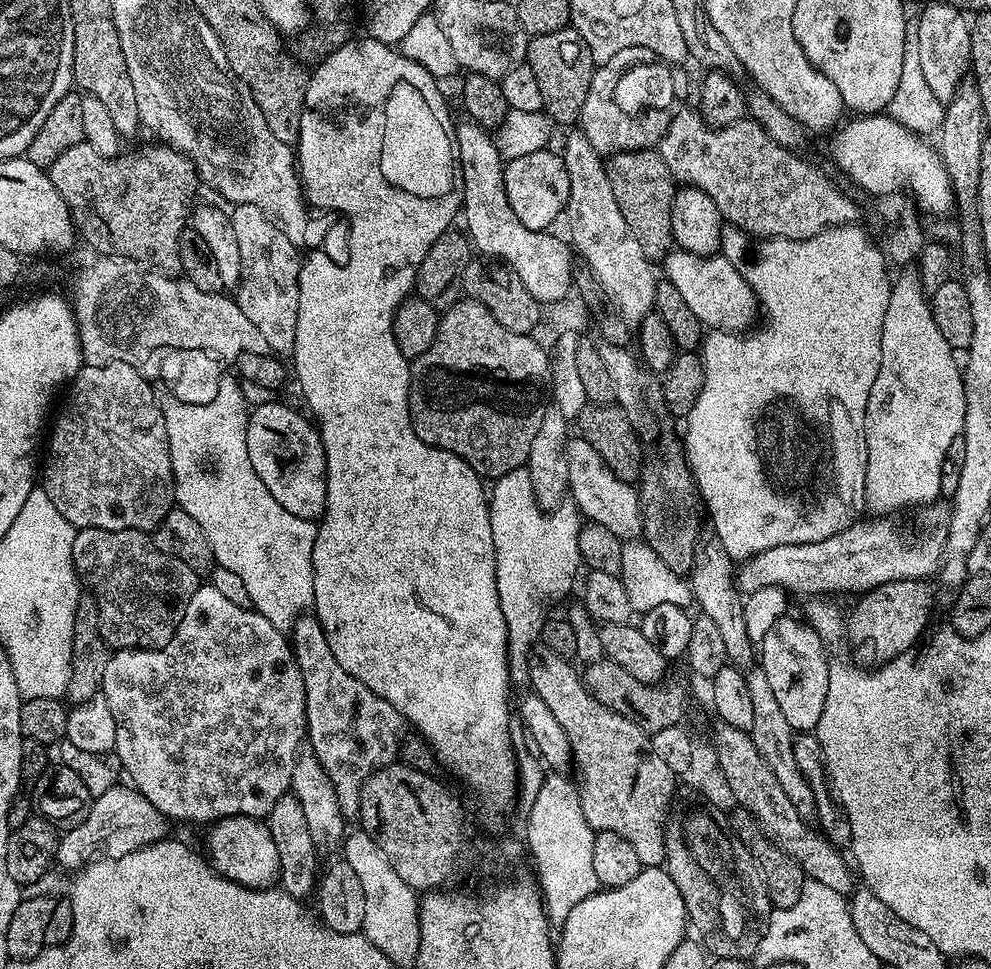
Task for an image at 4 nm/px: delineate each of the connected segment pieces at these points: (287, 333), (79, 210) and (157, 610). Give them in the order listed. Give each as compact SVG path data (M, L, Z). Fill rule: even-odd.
M238 204L231 209L230 219L234 238L241 255L240 283L234 292L242 314L258 326L269 349L281 358L291 357L296 349L298 330L298 278L302 263L296 245L286 238L280 225L269 220L268 215L253 204Z
M83 143L58 154L46 171L54 190L62 194L72 210L79 239L85 240L96 254L130 258L164 276L179 277L178 242L186 221L184 180L176 168L186 164L186 160L171 146L159 147L133 156L109 158Z
M81 528L74 538L72 565L76 568L79 583L96 600L96 610L100 614L100 632L109 649L121 648L161 648L174 638L186 606L202 580L198 573L186 562L158 550L155 539L149 533L133 528L126 530L102 530L101 528Z

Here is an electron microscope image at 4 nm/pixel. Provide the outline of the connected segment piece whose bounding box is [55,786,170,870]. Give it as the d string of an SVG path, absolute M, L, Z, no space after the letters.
M117 786L106 790L106 794L95 797L90 806L90 814L76 828L69 828L60 836L60 845L56 847L57 865L79 870L85 864L100 860L111 862L126 854L147 848L169 835L169 817L166 817L152 805L135 787Z

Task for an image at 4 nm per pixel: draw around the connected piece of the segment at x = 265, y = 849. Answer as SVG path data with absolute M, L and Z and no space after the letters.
M228 816L225 820L215 821L208 830L208 841L204 844L208 851L206 859L218 874L233 880L241 888L266 888L279 877L278 849L263 819L255 816Z

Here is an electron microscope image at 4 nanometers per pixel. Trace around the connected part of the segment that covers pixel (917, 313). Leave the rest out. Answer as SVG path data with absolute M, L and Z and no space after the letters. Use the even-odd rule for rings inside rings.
M908 266L892 285L890 306L882 322L882 358L878 378L870 386L870 398L864 415L864 441L868 447L868 469L864 475L862 491L876 514L892 514L899 508L912 508L915 504L928 504L939 497L939 475L947 447L956 435L964 431L966 398L961 365L956 364L954 349L938 331L932 317L929 297L920 284L920 274Z

